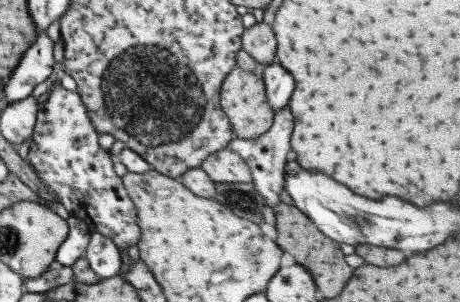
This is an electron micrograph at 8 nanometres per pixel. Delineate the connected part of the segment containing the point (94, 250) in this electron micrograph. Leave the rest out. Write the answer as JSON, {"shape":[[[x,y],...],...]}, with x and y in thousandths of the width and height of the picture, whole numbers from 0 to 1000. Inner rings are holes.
{"shape":[[[202,768],[193,795],[196,805],[183,848],[198,894],[220,921],[259,911],[265,844],[252,808],[237,785],[213,768]]]}

